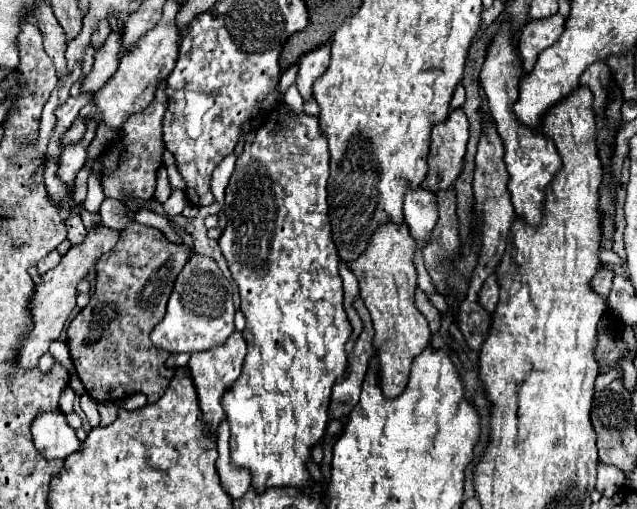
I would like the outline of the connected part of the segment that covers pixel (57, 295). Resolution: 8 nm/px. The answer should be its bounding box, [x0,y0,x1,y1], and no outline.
[19,223,119,369]

